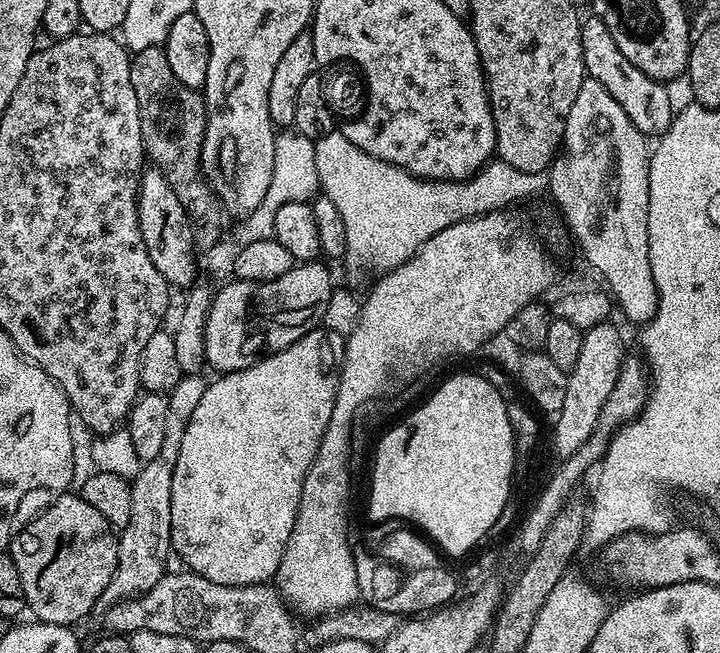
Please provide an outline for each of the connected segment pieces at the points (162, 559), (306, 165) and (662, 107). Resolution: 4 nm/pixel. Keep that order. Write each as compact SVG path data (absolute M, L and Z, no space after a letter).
M200 374L181 375L178 386L167 393L168 405L166 406L166 430L162 446L155 458L143 461L140 472L131 481L132 493L130 494L130 522L126 522L124 528L118 532L118 566L114 570L114 578L110 578L110 586L102 590L99 607L107 610L120 600L129 600L132 596L140 596L148 592L166 574L168 564L168 552L173 551L172 546L172 523L170 522L170 486L174 482L174 466L178 466L178 450L182 450L182 434L186 434L186 426L194 415L194 409L198 402L202 402L202 394L206 394L209 386L207 379L203 380Z
M288 130L277 135L276 165L274 166L270 188L266 190L266 196L260 205L237 223L240 224L236 228L237 234L240 235L238 238L240 244L273 239L278 206L298 204L313 199L320 182L314 166L314 148L313 141L307 140L305 136L299 135L295 131Z
M589 15L580 25L580 41L582 42L582 58L587 75L591 79L602 82L610 95L618 101L618 106L626 110L626 118L638 126L638 130L646 138L651 137L651 132L663 134L671 126L674 119L672 96L667 92L665 85L659 80L650 78L622 50L618 50L618 42L610 38L610 30L606 30L606 22L602 22L596 15Z

